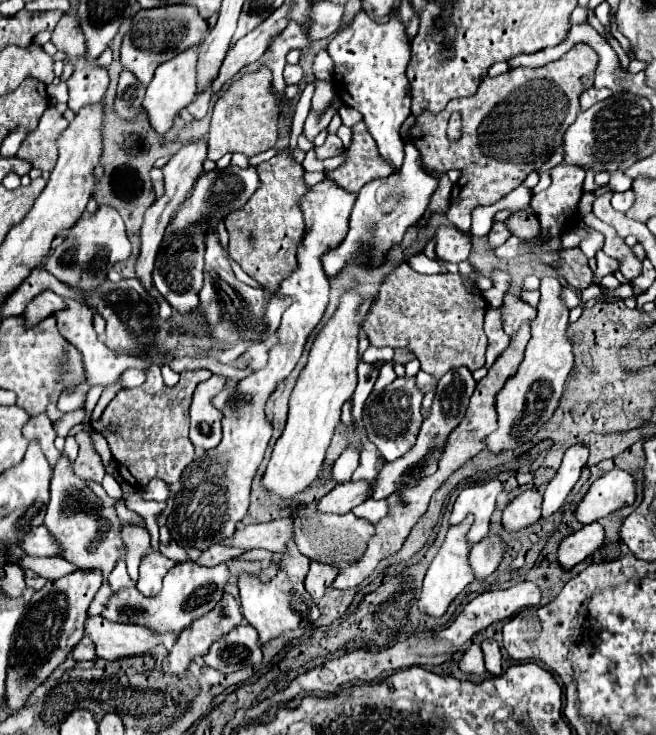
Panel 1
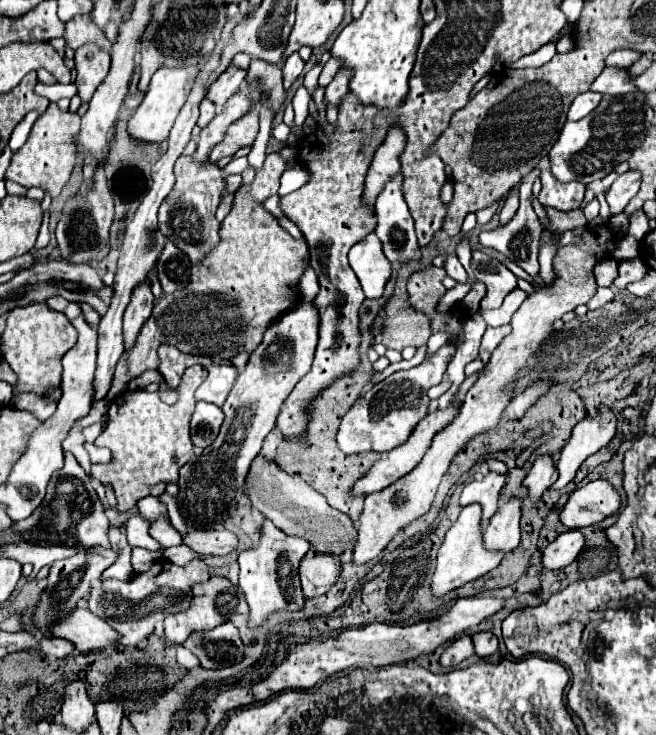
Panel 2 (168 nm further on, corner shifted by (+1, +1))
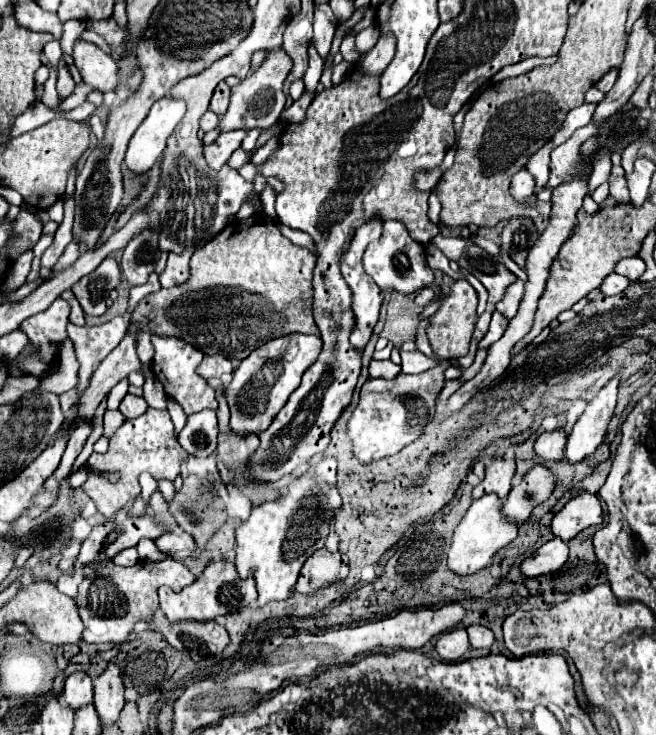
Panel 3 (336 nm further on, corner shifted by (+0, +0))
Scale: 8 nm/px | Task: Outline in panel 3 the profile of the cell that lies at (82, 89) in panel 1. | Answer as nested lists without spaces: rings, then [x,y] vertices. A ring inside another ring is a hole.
[[[76,39],[72,57],[84,83],[96,87],[98,91],[112,91],[118,85],[116,63],[94,43]]]

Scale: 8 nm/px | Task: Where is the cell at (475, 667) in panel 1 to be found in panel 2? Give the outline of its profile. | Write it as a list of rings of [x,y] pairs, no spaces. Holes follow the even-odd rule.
[[[461,636],[457,638],[443,654],[441,654],[441,664],[443,666],[457,666],[461,664],[463,660],[471,658],[475,654],[475,648],[473,648],[473,642],[471,642],[471,636]]]

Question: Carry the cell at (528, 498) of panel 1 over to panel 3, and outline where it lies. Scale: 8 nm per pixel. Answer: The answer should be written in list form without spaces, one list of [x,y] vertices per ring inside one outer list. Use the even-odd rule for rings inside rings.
[[[554,429],[550,433],[542,433],[536,439],[534,451],[544,461],[552,461],[552,459],[562,459],[564,445],[566,445],[566,431],[564,429]]]

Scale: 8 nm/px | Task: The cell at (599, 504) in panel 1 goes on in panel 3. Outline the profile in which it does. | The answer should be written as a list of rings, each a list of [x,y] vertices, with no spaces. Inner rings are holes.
[[[580,493],[578,497],[570,499],[552,519],[552,533],[560,537],[562,541],[570,541],[576,537],[582,529],[600,525],[602,519],[602,507],[596,495],[592,493]]]

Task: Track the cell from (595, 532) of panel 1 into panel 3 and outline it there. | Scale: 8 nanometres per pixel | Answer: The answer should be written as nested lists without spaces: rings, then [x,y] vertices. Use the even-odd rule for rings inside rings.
[[[554,537],[552,541],[544,543],[536,555],[530,555],[522,561],[520,565],[520,573],[524,577],[538,577],[538,575],[544,575],[544,573],[552,573],[552,571],[558,571],[568,559],[568,545]]]

